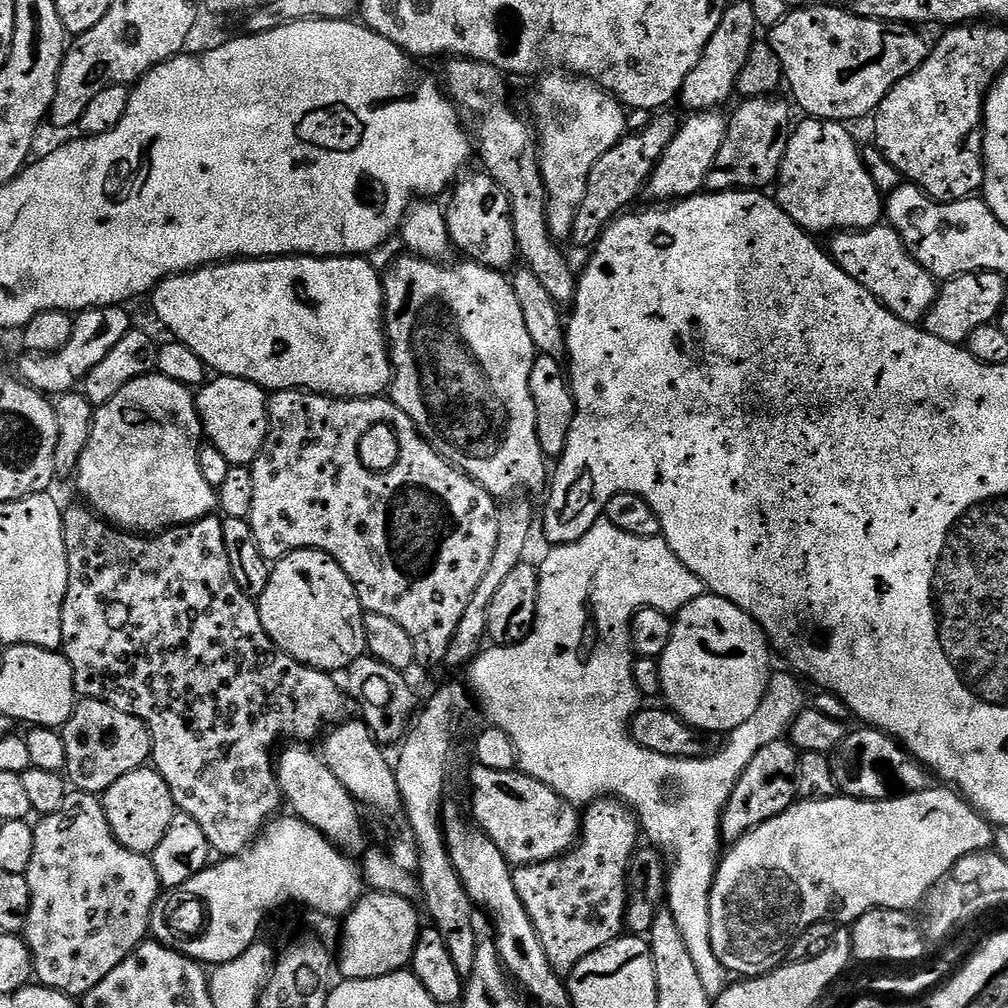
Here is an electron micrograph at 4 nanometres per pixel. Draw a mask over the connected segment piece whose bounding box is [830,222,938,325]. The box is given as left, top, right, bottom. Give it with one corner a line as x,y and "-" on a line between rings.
881,222
874,228
837,232
831,240
832,261
843,272
850,274
858,286
870,290
877,302
902,318
902,322
919,325
923,321
936,301
938,281
908,253
908,247
891,226

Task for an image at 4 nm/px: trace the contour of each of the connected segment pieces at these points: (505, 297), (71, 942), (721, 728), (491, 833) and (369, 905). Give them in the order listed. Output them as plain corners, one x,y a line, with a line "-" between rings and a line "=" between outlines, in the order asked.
404,254
401,260
396,260
388,268
388,273
383,273
384,282
384,334
388,342
388,356
392,359
392,382
390,385
390,398
394,403
406,413
414,422
416,431
424,437
425,442
431,446
444,460
449,460
460,471
465,472
472,480
477,482
487,490
487,492
497,498
512,498
517,494
532,494
528,492
545,491
546,485
550,480
550,464
544,455
542,446
538,442
538,434
536,433
536,411
534,410
534,398
530,394
530,370
534,370
534,362
537,358
537,350
534,346
534,338
530,338
530,333
526,331
526,322
522,318
522,306
518,306
518,297
514,295
511,279
504,272
495,272
492,268
483,268
474,261
465,259
464,264
448,264
449,262
437,262
434,260
426,260
415,254
=
69,791
60,809
39,823
35,825
34,858
30,858
30,870
26,874
32,905
28,908
22,936
32,950
35,979
45,988
83,998
114,966
149,939
152,911
162,885
148,856
126,850
114,838
99,795
=
699,596
682,611
675,613
670,642
658,658
662,670
663,699
668,699
665,700
667,707
691,728
699,728
701,732
709,734
731,734
735,728
742,726
742,722
746,722
746,718
754,714
754,710
758,710
774,671
772,656
774,657
774,652
767,636
758,622
750,618
750,614
721,596
=
481,764
473,769
468,776
472,787
471,819
502,850
509,864
541,864
563,856
576,843
582,823
577,805
566,802
550,786
519,770
486,770
=
369,891
367,894
361,895
357,900
356,905
352,907
351,912
347,916
343,917
342,924
344,924
344,933
340,936
340,960
338,956
338,968
340,964
341,977
344,980
369,980
370,978
378,978
379,976
385,976
391,972
398,972
407,969
412,963
412,955
416,949
416,940
420,936
422,931
422,923
420,924
420,916
416,913
416,908
412,905
413,901
407,896
395,896
392,892
374,892

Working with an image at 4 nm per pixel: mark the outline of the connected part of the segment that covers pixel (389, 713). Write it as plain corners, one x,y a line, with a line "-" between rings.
367,654
360,656
347,668
347,676
346,688
354,704
354,699
356,699
356,704
360,707
359,719
364,721
364,725
369,728
381,746
399,745
403,741
418,708
416,696
412,693
411,686
408,685
407,679
409,677
403,672
378,662

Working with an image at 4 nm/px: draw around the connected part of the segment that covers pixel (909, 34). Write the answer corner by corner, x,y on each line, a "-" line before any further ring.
820,4
817,8
805,6
789,11
788,16
767,33
766,43
774,50
774,54
778,54
786,88
792,91
792,96
796,99
797,106
804,111
805,117
849,122
848,120
860,120
863,116
871,117
894,85
918,70
918,66
922,66
928,57
930,44
916,32
919,31
907,24
867,20
853,16
851,11
844,9
843,12
840,8
827,8

